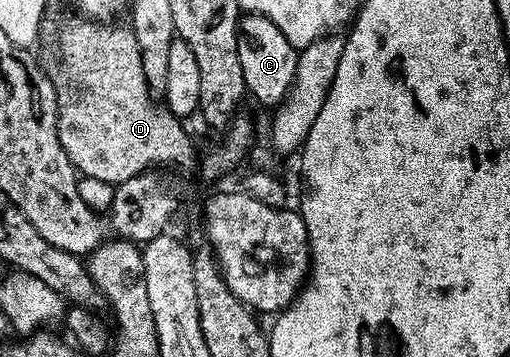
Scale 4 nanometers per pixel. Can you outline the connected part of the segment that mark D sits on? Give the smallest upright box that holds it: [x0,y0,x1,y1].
[55,20,195,184]

